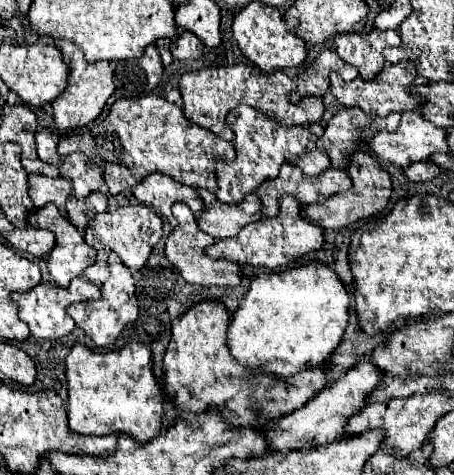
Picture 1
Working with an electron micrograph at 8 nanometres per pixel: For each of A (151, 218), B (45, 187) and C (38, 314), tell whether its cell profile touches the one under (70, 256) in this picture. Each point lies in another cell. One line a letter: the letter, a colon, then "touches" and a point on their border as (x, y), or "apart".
A: touches (92, 248)
B: touches (55, 205)
C: touches (68, 283)

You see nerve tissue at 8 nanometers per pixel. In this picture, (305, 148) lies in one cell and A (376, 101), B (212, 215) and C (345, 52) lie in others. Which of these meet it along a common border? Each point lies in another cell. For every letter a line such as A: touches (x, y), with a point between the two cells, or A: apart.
A: apart
B: touches (231, 203)
C: apart

